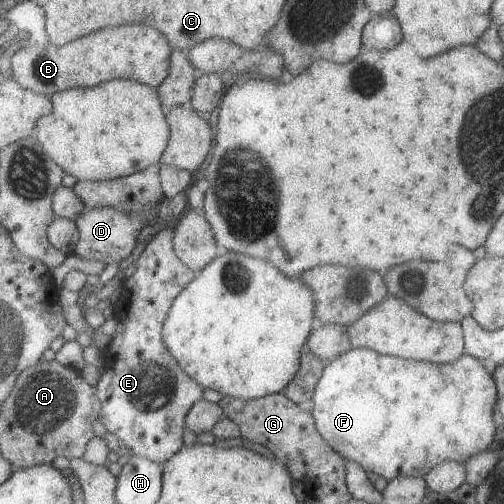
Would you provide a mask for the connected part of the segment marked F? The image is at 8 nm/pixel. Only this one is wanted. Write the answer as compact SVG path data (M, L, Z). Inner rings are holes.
M368 347L352 348L348 352L337 356L326 363L322 376L318 379L313 398L314 408L311 411L315 420L315 427L320 436L328 444L339 452L346 460L357 462L366 472L374 472L382 476L388 482L400 477L425 477L432 467L442 464L444 461L465 463L471 456L480 454L494 447L496 436L496 424L492 414L497 406L497 386L492 374L488 373L482 361L472 355L462 355L453 363L431 363L428 361L411 361L402 357L383 355Z

